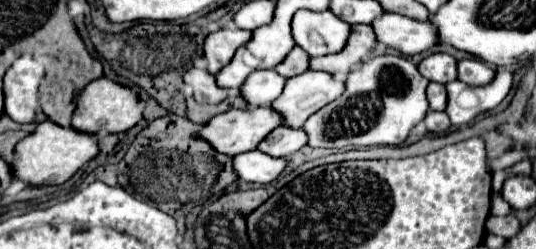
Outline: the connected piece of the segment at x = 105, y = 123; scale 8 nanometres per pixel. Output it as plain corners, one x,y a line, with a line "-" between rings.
101,77
93,83
89,83
77,97
77,109
73,113
73,129
85,131
85,133
99,133
99,131
109,131
109,133
119,133
135,127
141,117
143,117
145,103
139,99
139,87
133,85
121,85
111,81
109,77

